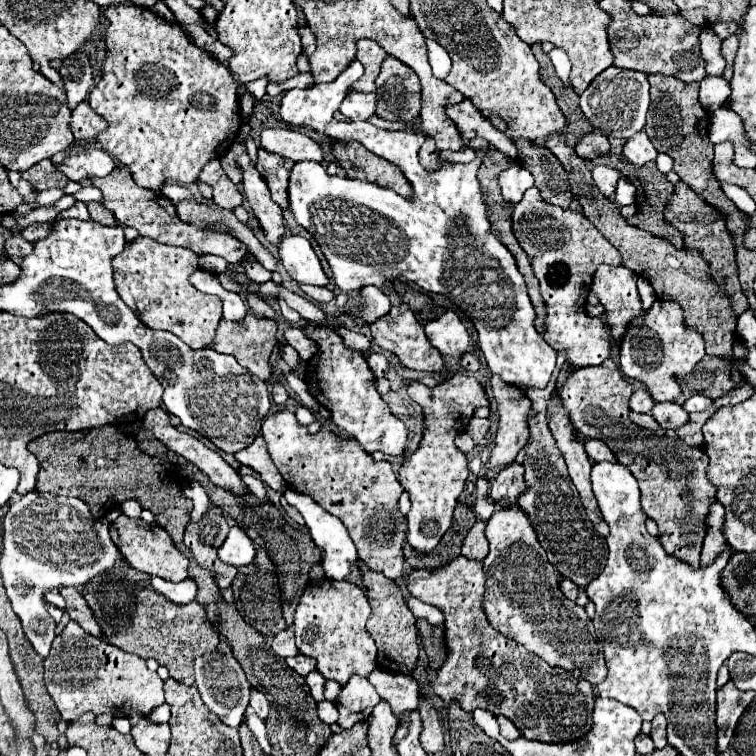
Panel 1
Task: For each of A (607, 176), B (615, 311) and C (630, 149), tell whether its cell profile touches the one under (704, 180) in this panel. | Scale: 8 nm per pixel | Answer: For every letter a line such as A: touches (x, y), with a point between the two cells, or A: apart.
A: apart
B: apart
C: touches (651, 140)

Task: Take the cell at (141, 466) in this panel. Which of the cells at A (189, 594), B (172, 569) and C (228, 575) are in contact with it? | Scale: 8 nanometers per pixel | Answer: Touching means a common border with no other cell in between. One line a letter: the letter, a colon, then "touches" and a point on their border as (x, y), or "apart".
A: touches (196, 583)
B: touches (176, 545)
C: touches (194, 559)

